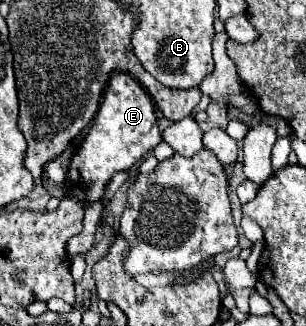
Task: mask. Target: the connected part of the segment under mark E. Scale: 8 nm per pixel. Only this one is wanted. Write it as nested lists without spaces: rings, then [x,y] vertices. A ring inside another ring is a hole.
[[[123,72],[111,74],[99,112],[93,120],[93,126],[89,128],[81,148],[71,158],[71,164],[67,168],[67,180],[63,184],[65,194],[81,204],[99,202],[105,194],[107,182],[117,172],[129,170],[131,166],[139,164],[141,158],[151,148],[155,148],[161,140],[163,138],[157,126],[157,116],[155,116],[155,106],[151,102],[151,96],[129,74]],[[83,190],[85,190],[85,202],[83,202]]]

